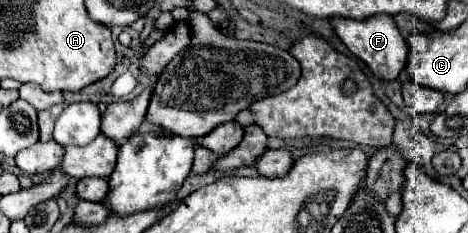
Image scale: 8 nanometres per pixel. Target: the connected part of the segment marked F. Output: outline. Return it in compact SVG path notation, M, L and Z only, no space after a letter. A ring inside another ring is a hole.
M376 16L368 18L368 22L348 22L344 18L334 18L332 26L340 40L348 46L348 50L358 56L366 66L378 76L380 80L396 80L400 72L408 64L408 44L402 38L400 30L396 28L394 20L390 16Z

